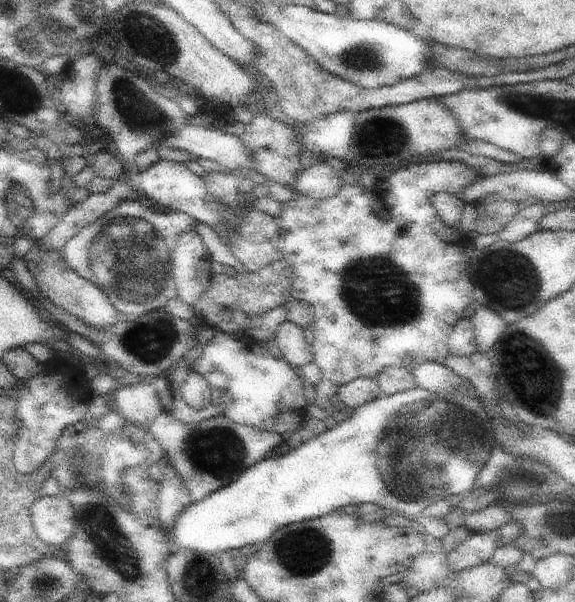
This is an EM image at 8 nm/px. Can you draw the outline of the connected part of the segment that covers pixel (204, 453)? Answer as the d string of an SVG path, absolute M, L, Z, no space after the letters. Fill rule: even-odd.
M163 411L149 423L147 431L159 441L159 447L163 451L164 457L169 459L169 463L175 469L175 473L185 483L192 501L203 501L205 497L209 497L217 489L230 485L241 477L247 469L260 463L263 459L269 458L283 441L281 434L274 430L265 431L265 429L257 429L257 427L251 427L251 425L239 425L239 423L234 423L227 417L221 417L221 415L189 425L189 423L177 421L171 414L169 415L169 413Z

